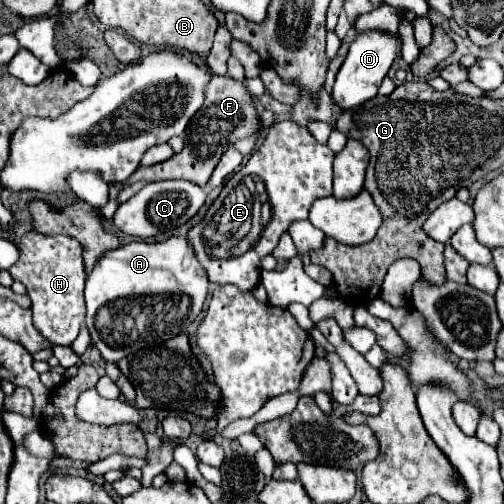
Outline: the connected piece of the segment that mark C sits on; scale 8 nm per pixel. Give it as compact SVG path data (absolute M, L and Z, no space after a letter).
M158 181L148 183L142 191L138 191L132 199L122 203L112 219L114 227L134 235L134 237L154 237L158 233L172 231L180 225L184 225L206 201L206 189L190 183L190 181Z

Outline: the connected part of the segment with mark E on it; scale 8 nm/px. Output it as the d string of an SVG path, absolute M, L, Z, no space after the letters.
M294 121L274 123L262 145L250 155L248 163L224 183L222 193L214 199L202 221L188 231L188 241L192 243L200 263L206 267L208 279L216 285L234 285L240 291L252 291L260 281L260 259L274 251L288 225L296 219L308 219L310 205L320 197L332 195L332 159L334 153L330 147L318 143L306 127Z

